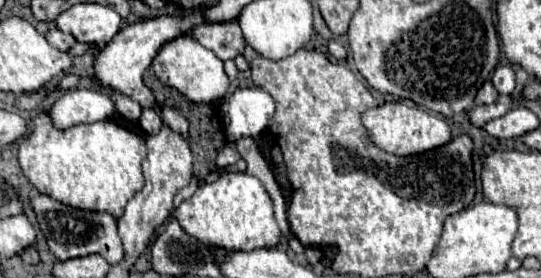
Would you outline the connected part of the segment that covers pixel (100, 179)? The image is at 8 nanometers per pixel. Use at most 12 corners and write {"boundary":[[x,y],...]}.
{"boundary":[[111,121],[19,141],[39,193],[123,215],[145,139]]}

